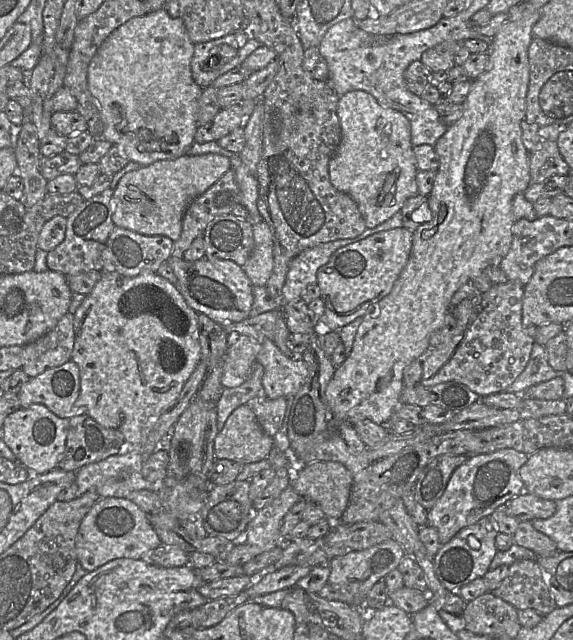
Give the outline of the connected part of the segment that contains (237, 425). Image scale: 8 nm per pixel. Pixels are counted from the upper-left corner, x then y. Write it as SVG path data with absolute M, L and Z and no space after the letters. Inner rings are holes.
M247 404L238 407L215 439L215 459L242 464L265 459L274 446L273 437L260 426Z

